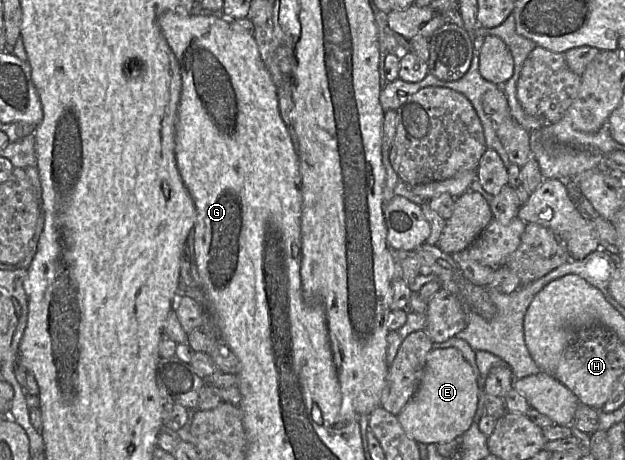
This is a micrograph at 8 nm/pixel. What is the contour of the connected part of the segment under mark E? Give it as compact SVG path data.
M455 348L431 349L420 384L400 411L398 421L418 443L440 444L461 436L473 423L478 405L478 384L470 364Z

